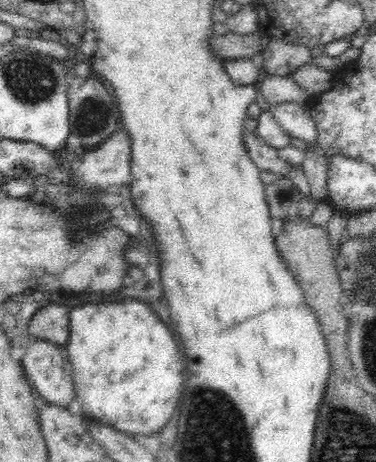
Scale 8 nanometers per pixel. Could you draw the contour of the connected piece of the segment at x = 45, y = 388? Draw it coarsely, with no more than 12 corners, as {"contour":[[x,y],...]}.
{"contour":[[33,339],[23,374],[42,400],[75,397],[64,345]]}

